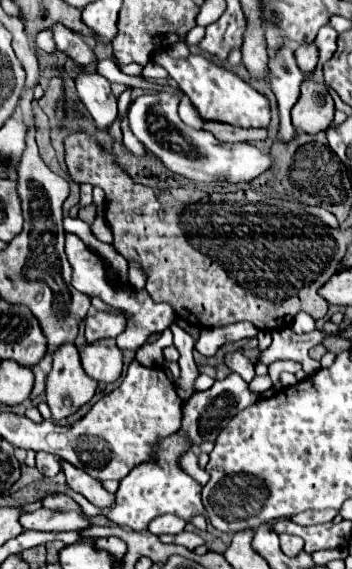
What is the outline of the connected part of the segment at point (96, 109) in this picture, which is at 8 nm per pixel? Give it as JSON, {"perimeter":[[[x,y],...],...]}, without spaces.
{"perimeter":[[[80,70],[76,78],[76,90],[98,128],[110,126],[116,120],[116,98],[110,90],[110,82],[104,76],[100,76],[98,72]]]}

